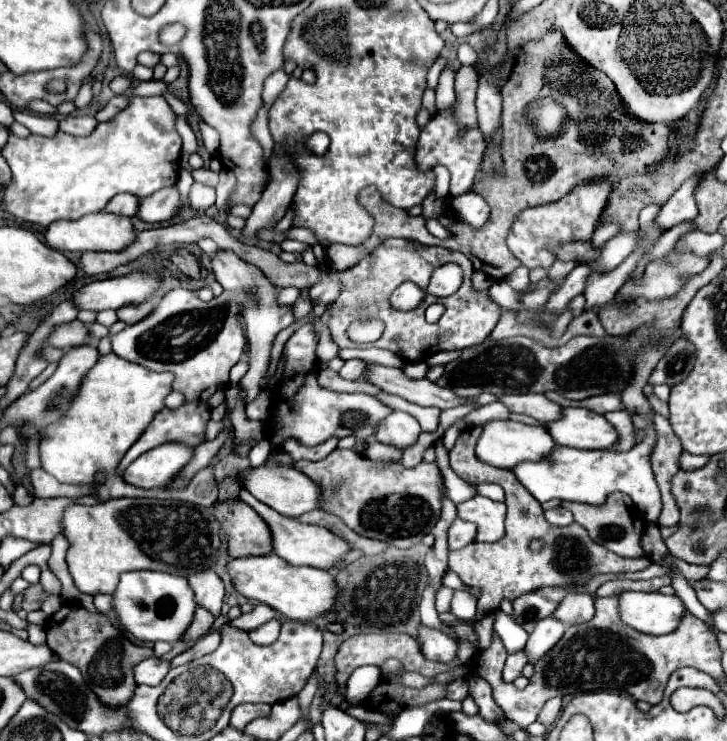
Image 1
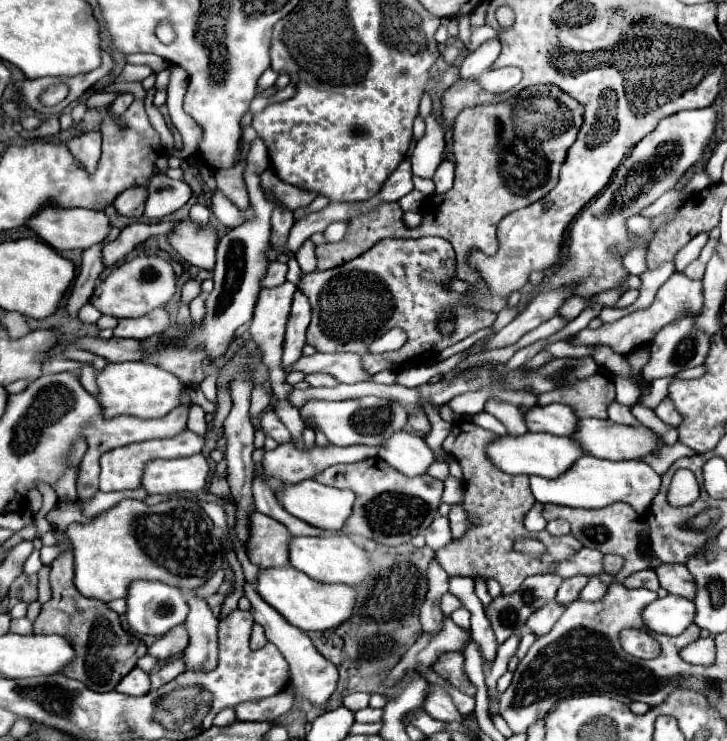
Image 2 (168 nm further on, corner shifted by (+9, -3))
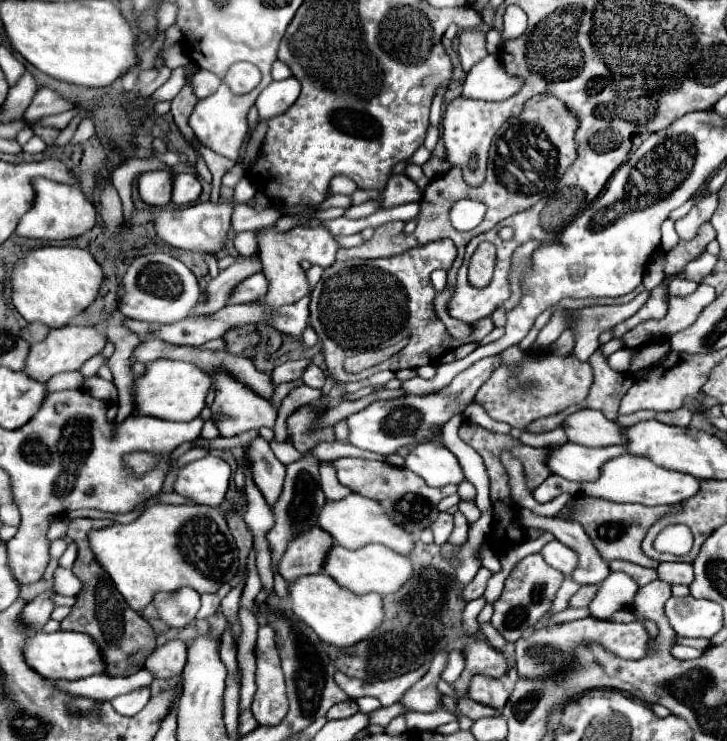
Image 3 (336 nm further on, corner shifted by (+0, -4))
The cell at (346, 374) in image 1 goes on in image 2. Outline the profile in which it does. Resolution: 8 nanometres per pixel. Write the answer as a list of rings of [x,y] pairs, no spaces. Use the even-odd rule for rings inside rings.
[[[308,374],[304,380],[310,386],[336,386],[338,384],[330,374]]]

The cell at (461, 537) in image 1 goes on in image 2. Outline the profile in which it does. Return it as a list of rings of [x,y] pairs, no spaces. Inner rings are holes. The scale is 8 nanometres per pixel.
[[[436,516],[434,522],[428,526],[428,530],[424,532],[426,536],[426,544],[432,550],[438,550],[442,546],[446,546],[448,542],[452,542],[452,534],[450,534],[450,524],[446,516]]]

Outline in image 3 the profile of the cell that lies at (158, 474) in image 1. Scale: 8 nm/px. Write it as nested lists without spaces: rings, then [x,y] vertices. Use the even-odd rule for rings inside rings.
[[[207,455],[179,469],[173,487],[175,493],[189,497],[195,503],[217,507],[227,493],[229,477],[229,465],[215,455]]]

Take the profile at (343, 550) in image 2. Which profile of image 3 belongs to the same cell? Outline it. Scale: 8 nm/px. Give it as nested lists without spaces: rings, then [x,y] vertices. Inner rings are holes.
[[[333,543],[333,547],[327,551],[325,563],[323,563],[323,573],[329,575],[331,579],[335,579],[335,583],[339,583],[341,587],[355,591],[355,593],[379,593],[379,595],[387,595],[397,591],[405,579],[409,579],[411,573],[411,563],[405,555],[389,551],[385,545],[377,545],[377,543],[369,543],[361,549],[345,549],[337,543]]]

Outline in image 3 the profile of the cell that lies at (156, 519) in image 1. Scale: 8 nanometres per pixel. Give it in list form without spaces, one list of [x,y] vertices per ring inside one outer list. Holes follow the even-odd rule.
[[[151,505],[133,523],[113,523],[89,531],[95,561],[111,577],[127,605],[141,611],[157,591],[191,587],[197,593],[215,593],[239,569],[235,541],[219,509],[207,505]]]

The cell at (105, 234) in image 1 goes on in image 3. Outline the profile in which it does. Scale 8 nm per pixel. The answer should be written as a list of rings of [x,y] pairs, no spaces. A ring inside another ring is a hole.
[[[35,179],[35,203],[27,215],[23,215],[21,223],[17,225],[17,235],[33,237],[33,239],[47,239],[47,241],[65,241],[77,239],[89,233],[97,223],[97,211],[91,201],[83,195],[81,189],[53,183],[49,179]]]

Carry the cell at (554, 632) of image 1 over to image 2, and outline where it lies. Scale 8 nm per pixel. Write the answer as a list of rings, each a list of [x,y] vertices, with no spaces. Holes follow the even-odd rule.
[[[554,600],[548,602],[548,606],[536,610],[536,614],[532,614],[532,618],[528,618],[526,626],[528,630],[532,630],[536,636],[544,636],[546,632],[552,630],[552,626],[556,624],[556,620],[560,618],[560,614],[564,612],[564,606],[558,606]]]

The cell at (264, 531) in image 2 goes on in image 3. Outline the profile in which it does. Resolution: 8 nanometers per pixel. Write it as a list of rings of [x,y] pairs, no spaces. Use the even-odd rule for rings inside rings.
[[[319,527],[295,535],[277,565],[277,573],[283,575],[285,581],[309,573],[319,573],[329,545],[333,545],[331,535],[325,535],[325,531],[321,531]]]

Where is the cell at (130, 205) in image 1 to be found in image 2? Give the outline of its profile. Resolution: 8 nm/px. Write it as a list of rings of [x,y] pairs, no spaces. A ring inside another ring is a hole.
[[[132,186],[116,196],[114,206],[122,216],[142,216],[146,200],[148,200],[148,190],[144,186]]]

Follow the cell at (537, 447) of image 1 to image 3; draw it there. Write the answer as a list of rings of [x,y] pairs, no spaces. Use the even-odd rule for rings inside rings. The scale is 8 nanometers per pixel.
[[[567,441],[559,447],[549,449],[549,455],[545,457],[545,465],[553,475],[561,475],[567,481],[593,481],[599,475],[601,463],[617,455],[623,455],[621,445],[585,447]]]

